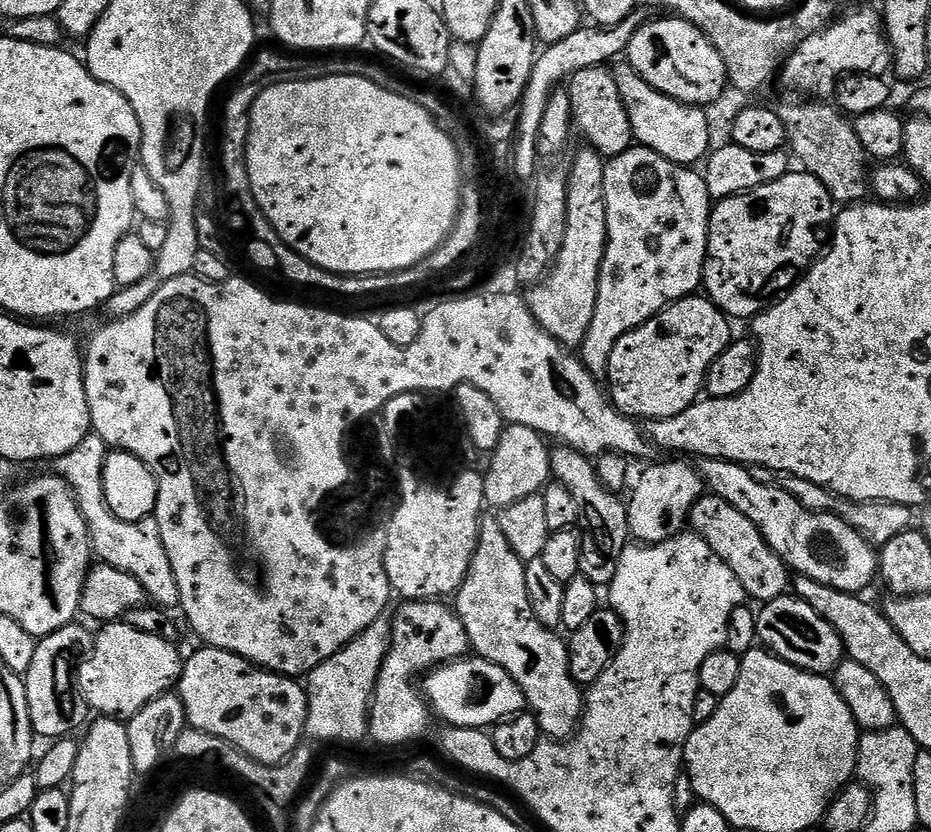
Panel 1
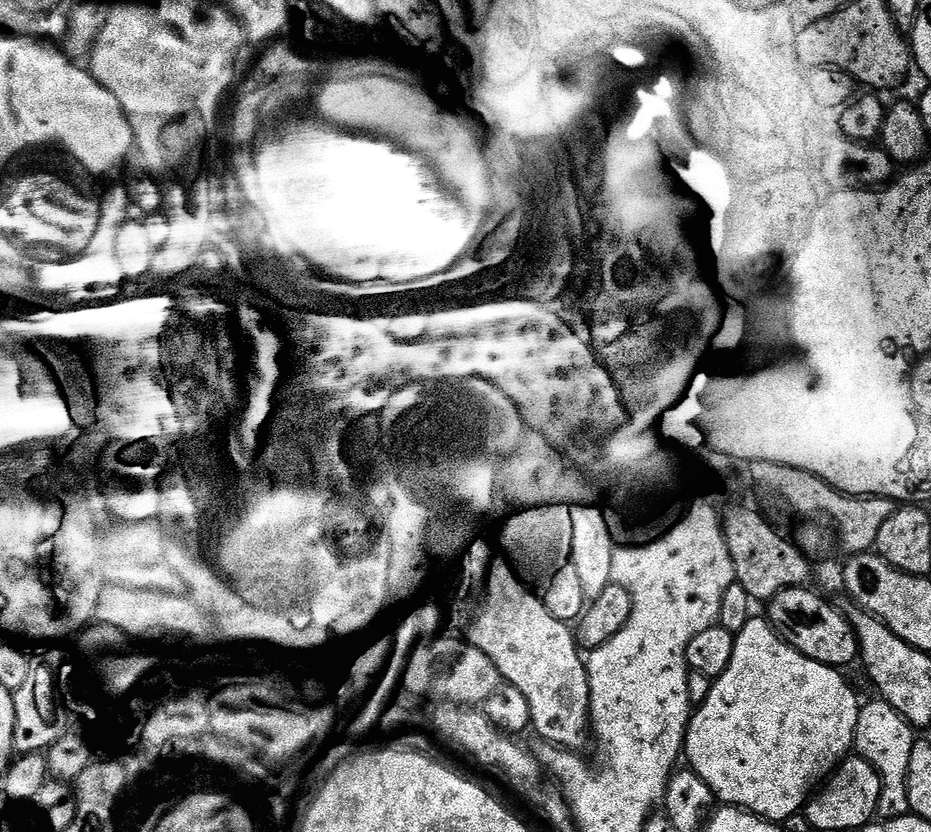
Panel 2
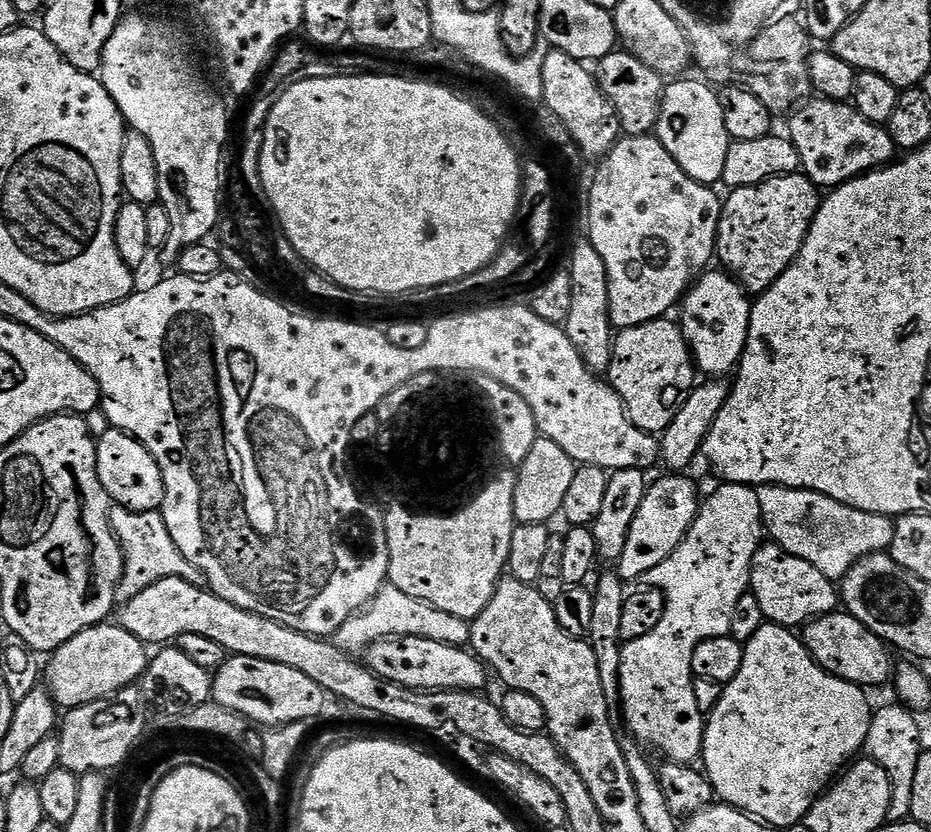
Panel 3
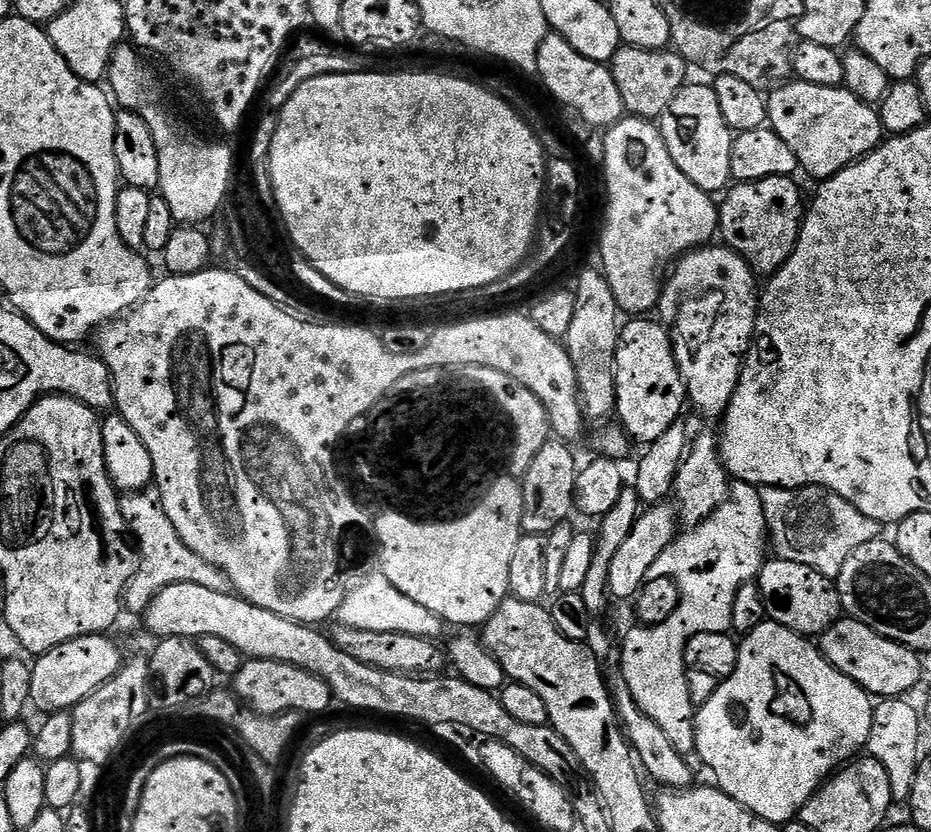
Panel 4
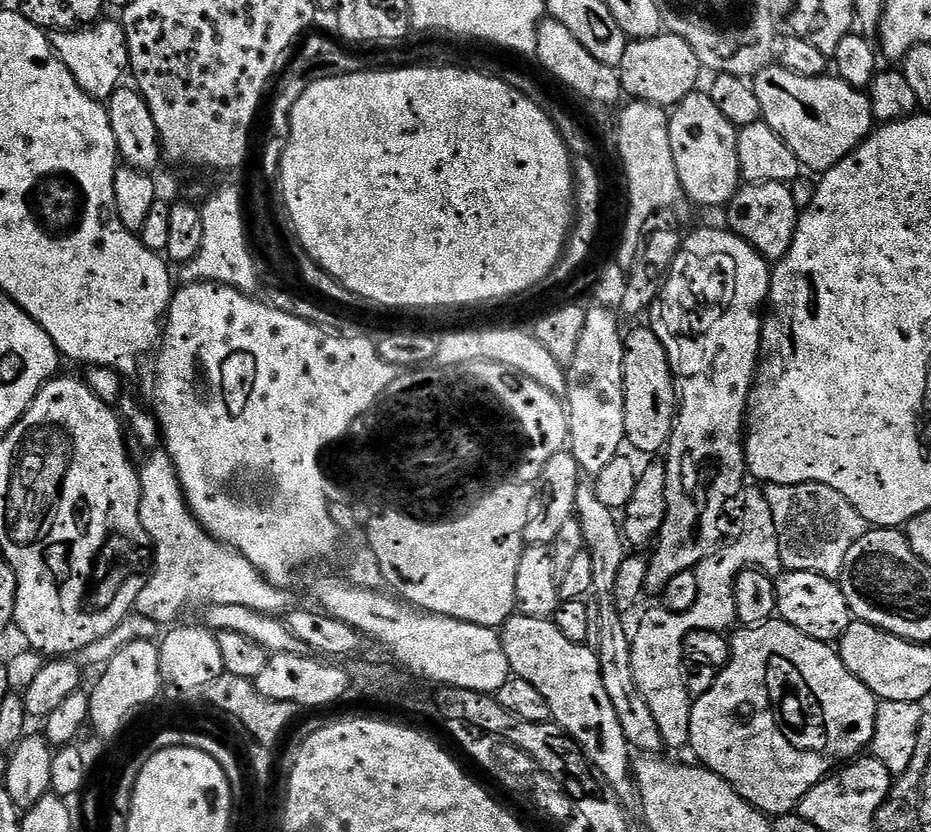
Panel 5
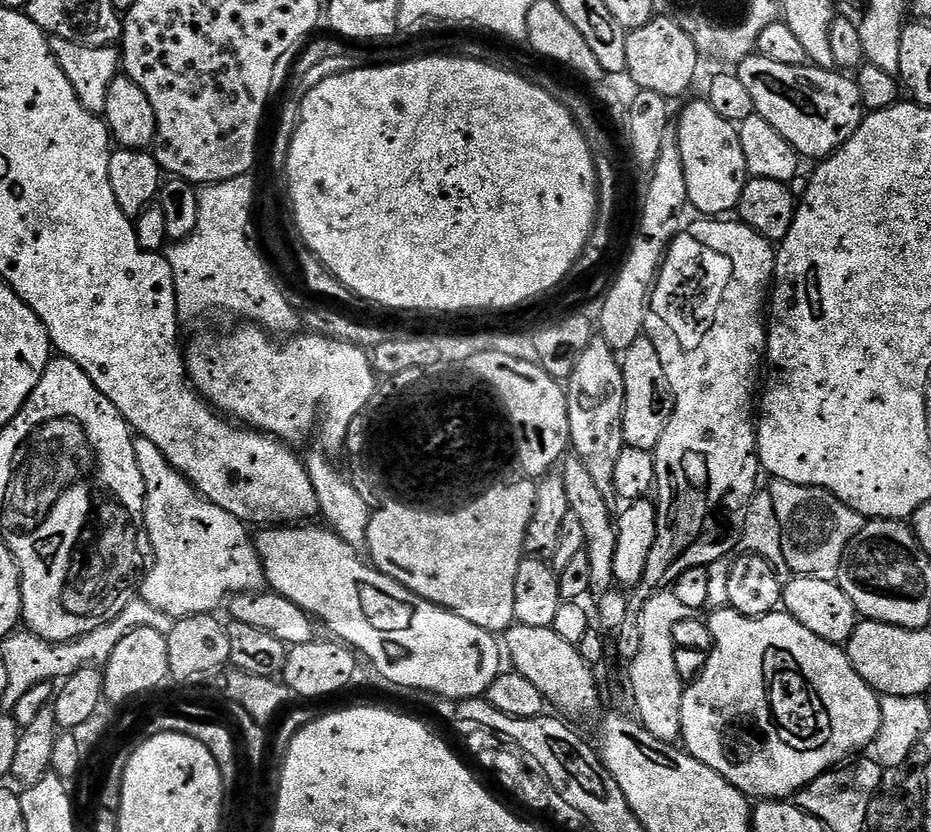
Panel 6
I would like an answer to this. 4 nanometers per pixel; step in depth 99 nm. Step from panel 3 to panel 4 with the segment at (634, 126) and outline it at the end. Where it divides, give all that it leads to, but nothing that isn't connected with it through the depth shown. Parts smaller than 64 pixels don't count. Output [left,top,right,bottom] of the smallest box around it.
[610,46,690,122]

